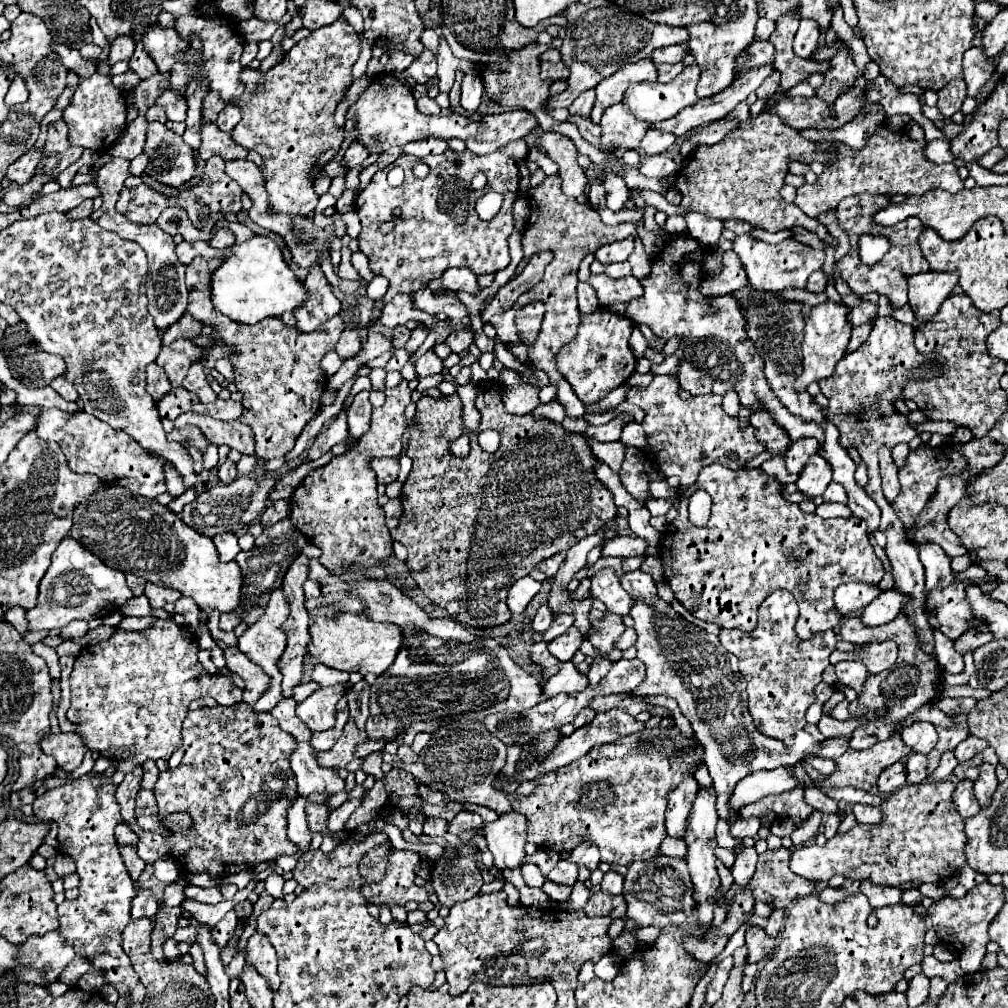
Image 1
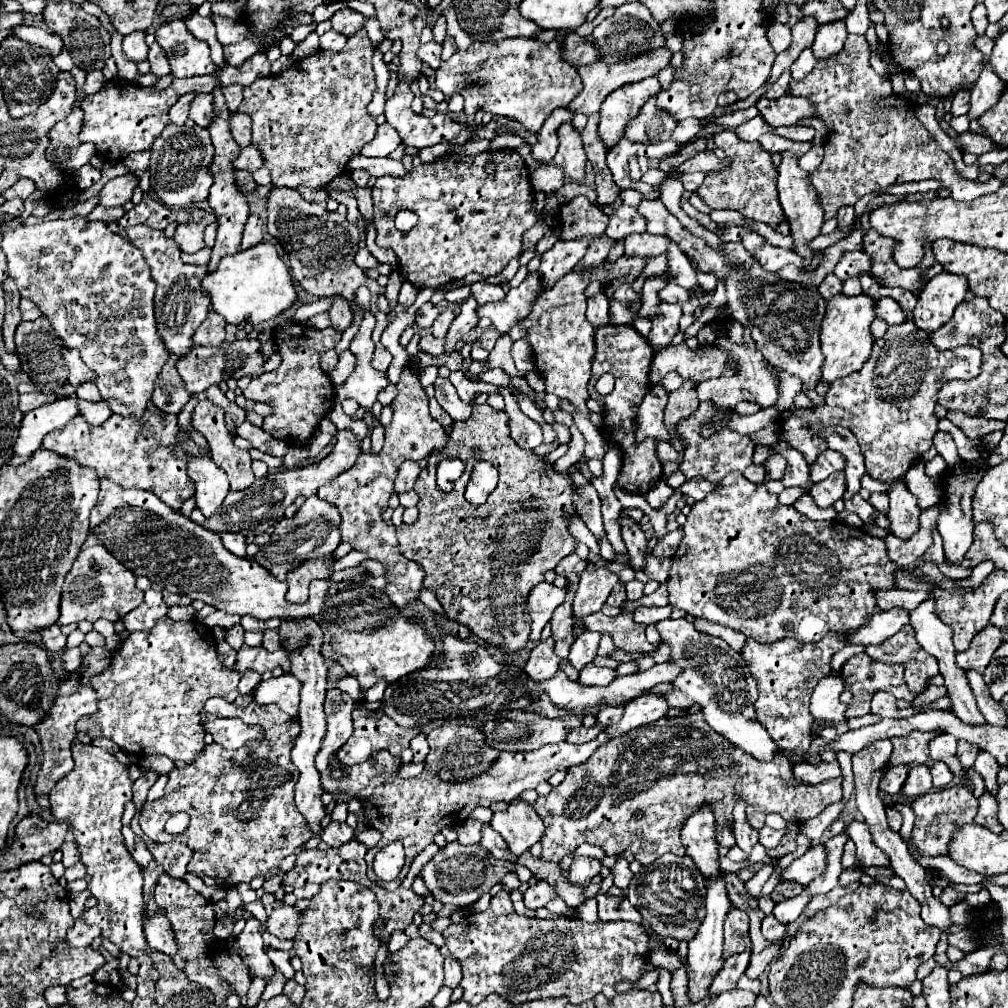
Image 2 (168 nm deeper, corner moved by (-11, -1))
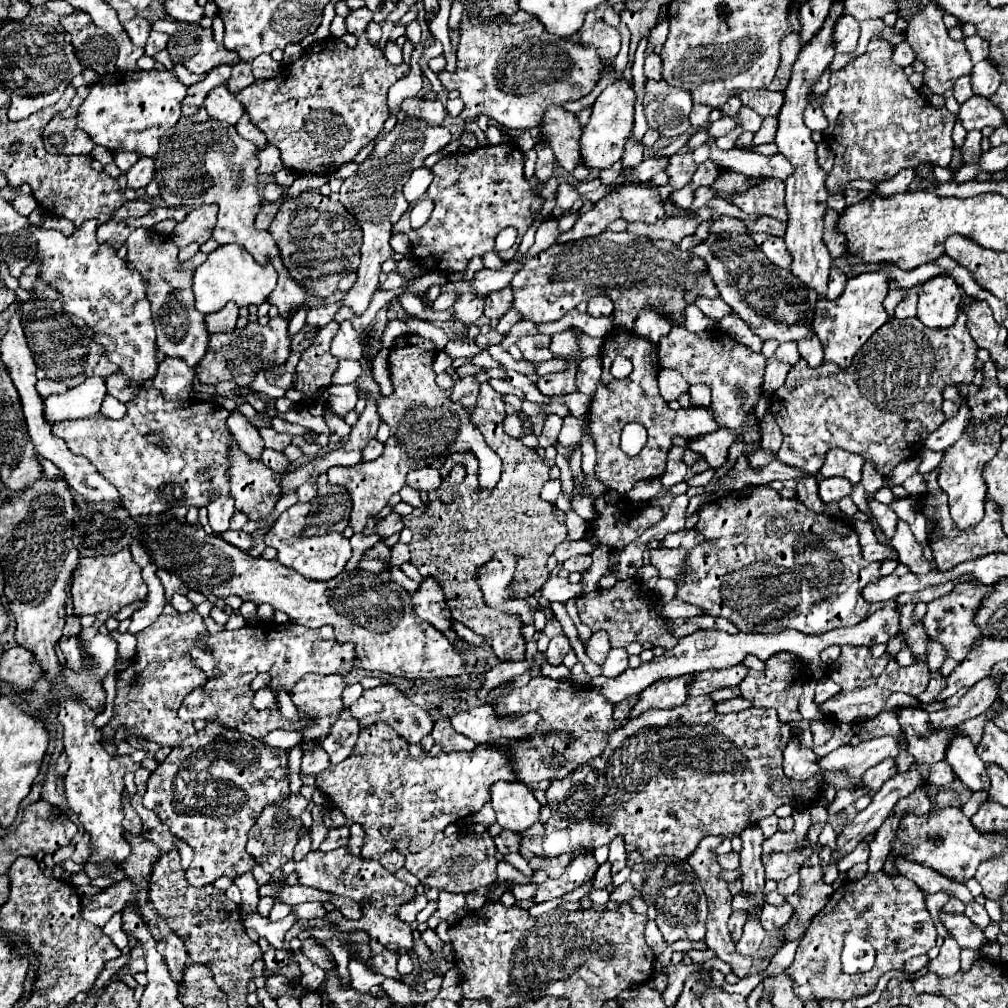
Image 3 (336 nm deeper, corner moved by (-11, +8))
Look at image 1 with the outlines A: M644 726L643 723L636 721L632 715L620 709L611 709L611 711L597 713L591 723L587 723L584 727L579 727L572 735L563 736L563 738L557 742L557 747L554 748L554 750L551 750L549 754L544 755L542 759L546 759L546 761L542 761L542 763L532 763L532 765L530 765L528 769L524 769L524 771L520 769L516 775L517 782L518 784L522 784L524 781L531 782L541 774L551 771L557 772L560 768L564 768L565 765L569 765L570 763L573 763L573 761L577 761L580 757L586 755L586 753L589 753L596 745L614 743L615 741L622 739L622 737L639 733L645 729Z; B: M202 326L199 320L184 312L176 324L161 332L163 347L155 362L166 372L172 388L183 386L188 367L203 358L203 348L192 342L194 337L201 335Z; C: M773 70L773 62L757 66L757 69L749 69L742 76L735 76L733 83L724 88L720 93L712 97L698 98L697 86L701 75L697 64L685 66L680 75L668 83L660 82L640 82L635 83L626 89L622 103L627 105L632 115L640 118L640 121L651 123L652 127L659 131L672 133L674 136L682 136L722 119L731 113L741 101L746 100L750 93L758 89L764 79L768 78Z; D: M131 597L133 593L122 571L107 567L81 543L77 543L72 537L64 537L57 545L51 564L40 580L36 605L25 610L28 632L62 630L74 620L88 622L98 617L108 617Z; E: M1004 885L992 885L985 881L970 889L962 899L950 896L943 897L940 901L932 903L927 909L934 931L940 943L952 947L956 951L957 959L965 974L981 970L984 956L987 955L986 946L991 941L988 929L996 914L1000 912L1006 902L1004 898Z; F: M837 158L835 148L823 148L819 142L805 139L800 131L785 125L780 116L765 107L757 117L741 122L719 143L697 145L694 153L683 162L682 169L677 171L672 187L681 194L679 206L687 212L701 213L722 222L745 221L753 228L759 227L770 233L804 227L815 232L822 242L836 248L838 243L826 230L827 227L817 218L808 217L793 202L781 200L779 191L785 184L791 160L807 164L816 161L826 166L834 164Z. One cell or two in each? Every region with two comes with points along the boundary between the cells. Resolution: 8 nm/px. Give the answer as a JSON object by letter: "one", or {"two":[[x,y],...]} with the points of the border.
{"A":"one","B":{"two":[[191,340],[181,337],[163,346]]},"C":{"two":[[698,98],[693,104],[682,108],[674,116],[652,125]]},"D":"one","E":"one","F":"one"}

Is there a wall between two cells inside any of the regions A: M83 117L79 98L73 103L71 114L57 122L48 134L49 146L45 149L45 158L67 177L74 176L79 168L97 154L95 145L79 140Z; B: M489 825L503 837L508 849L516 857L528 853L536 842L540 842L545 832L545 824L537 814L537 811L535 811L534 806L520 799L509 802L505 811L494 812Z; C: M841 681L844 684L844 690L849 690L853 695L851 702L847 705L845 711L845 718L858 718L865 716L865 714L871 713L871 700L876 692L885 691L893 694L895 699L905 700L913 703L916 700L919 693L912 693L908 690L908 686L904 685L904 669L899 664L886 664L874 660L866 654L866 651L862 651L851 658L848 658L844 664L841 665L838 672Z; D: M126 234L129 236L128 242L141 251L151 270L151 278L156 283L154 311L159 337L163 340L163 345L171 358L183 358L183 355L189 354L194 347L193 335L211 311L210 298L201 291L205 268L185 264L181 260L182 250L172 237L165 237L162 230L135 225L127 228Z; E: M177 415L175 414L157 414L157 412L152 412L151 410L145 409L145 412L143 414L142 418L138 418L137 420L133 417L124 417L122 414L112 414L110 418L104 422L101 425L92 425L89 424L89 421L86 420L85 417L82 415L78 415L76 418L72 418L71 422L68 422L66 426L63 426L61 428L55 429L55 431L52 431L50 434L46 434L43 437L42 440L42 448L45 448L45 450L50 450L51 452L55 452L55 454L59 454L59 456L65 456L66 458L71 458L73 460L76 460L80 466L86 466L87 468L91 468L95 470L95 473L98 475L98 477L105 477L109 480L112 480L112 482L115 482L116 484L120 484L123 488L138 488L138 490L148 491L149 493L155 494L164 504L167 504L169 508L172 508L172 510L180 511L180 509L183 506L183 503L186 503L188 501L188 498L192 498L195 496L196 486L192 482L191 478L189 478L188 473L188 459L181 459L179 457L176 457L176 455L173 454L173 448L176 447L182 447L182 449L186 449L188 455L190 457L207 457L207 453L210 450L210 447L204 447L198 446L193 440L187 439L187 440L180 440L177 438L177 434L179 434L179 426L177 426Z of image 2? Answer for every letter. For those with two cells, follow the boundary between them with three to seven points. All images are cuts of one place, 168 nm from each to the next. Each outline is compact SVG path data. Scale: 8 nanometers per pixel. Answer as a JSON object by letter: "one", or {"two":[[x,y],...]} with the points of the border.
{"A":"one","B":"one","C":"one","D":"one","E":"one"}

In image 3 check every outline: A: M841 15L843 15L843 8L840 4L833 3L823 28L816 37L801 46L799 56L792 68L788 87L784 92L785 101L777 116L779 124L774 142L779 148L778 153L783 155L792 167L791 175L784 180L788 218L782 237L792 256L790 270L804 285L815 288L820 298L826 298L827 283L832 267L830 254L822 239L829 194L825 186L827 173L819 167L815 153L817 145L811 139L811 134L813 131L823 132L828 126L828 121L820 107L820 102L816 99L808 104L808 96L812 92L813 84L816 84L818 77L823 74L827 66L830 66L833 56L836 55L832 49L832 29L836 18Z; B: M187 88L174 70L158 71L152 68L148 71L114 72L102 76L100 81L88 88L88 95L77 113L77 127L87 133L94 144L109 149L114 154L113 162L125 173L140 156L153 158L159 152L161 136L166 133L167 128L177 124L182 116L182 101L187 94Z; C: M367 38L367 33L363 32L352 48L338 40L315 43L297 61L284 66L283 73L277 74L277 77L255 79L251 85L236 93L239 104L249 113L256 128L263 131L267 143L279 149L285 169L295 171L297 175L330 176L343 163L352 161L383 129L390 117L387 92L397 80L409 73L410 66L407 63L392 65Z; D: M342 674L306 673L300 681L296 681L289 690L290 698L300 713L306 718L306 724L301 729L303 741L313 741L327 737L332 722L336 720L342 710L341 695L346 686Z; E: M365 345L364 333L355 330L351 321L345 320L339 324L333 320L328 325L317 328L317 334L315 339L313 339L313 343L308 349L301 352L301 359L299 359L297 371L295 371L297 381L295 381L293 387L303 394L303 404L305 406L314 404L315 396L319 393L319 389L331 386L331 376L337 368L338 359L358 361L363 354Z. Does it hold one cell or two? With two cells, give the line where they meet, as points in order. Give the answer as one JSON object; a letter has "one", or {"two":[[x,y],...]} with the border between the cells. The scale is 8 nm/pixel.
{"A":{"two":[[808,104],[803,112],[803,122],[811,132]]},"B":{"two":[[113,153],[133,150],[140,155]]},"C":"one","D":"one","E":{"two":[[340,324],[329,343],[329,351],[338,358]]}}

